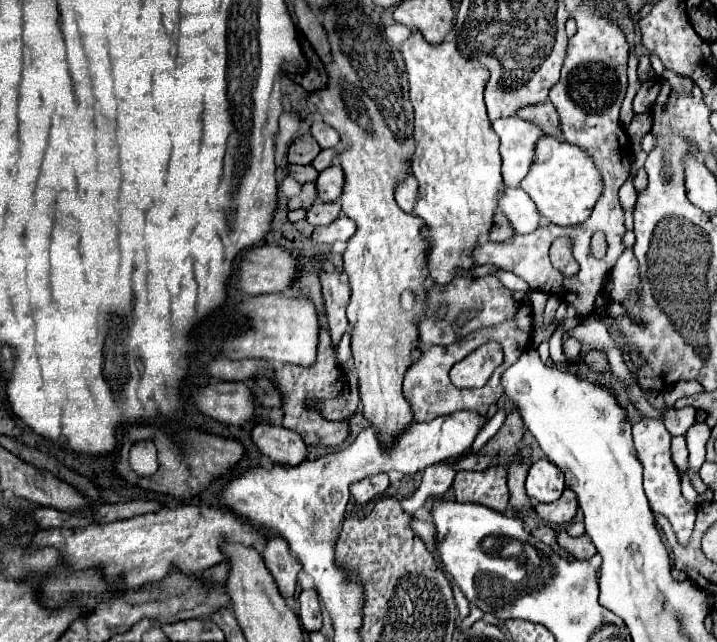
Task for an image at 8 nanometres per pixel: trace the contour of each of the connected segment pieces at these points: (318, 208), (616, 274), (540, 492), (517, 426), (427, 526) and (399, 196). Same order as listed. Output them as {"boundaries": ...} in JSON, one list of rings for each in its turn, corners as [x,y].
{"boundaries":[[[[315,200],[313,206],[307,210],[305,220],[313,226],[323,226],[323,224],[331,224],[339,214],[341,214],[341,204],[339,202]]],[[[625,232],[623,236],[623,254],[617,260],[617,264],[611,270],[613,278],[613,290],[611,298],[617,302],[623,302],[631,292],[639,290],[639,276],[637,276],[637,260],[633,256],[633,244],[635,244],[635,234]]],[[[541,458],[529,468],[525,488],[527,488],[529,498],[533,498],[533,500],[553,502],[561,496],[561,492],[565,488],[563,472],[547,458]]],[[[507,414],[499,432],[479,452],[469,450],[467,454],[461,454],[453,460],[453,470],[485,470],[491,464],[509,466],[519,452],[517,442],[521,436],[523,422],[519,420],[519,414]]],[[[417,518],[411,520],[411,526],[413,526],[413,530],[425,540],[427,548],[433,552],[435,560],[439,562],[439,558],[437,558],[437,554],[435,554],[435,526],[433,526],[431,522],[423,522],[423,520],[417,520]]],[[[405,176],[403,180],[397,182],[395,186],[395,200],[403,212],[413,212],[415,206],[415,196],[417,196],[417,184],[413,176]]]]}

